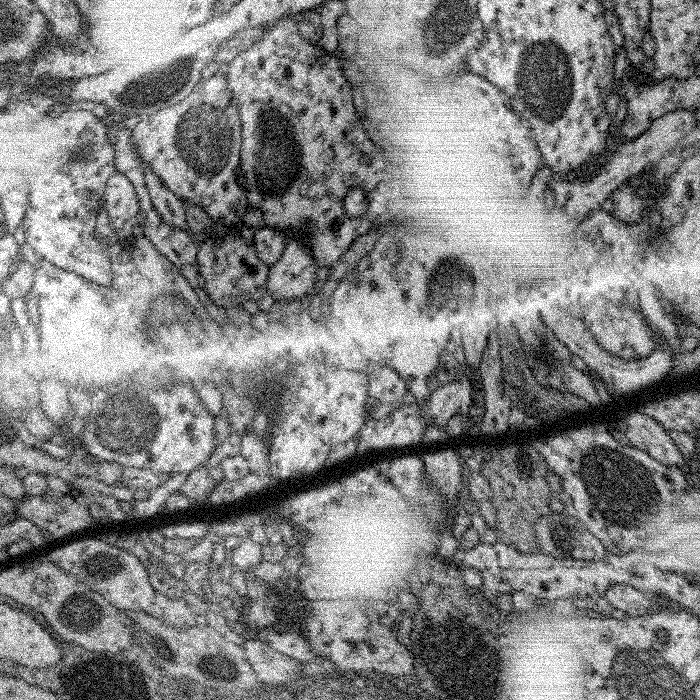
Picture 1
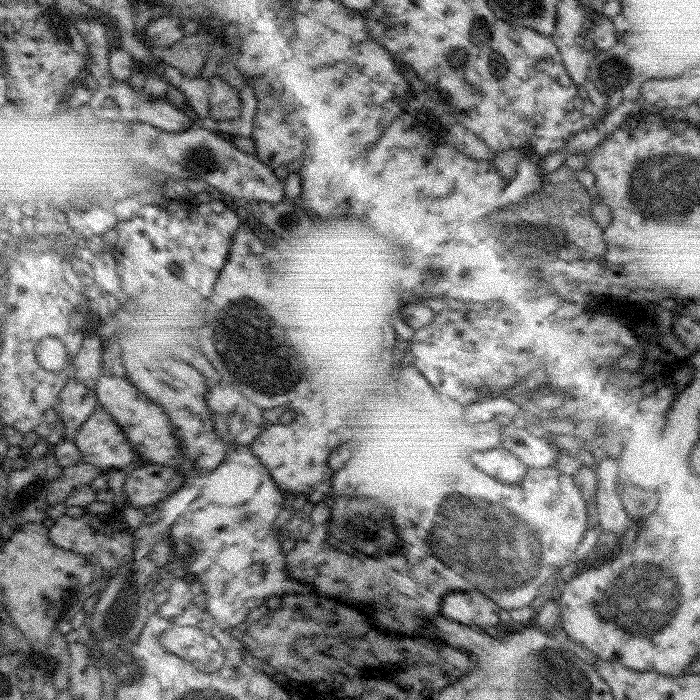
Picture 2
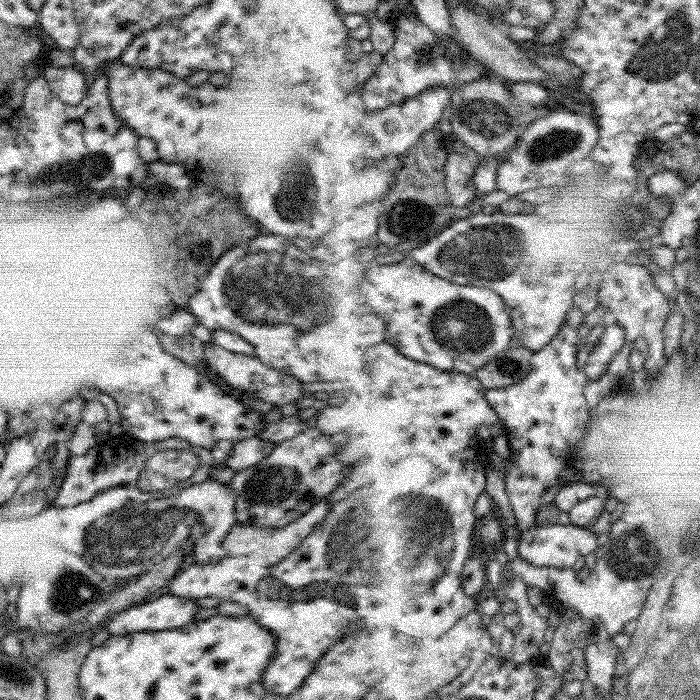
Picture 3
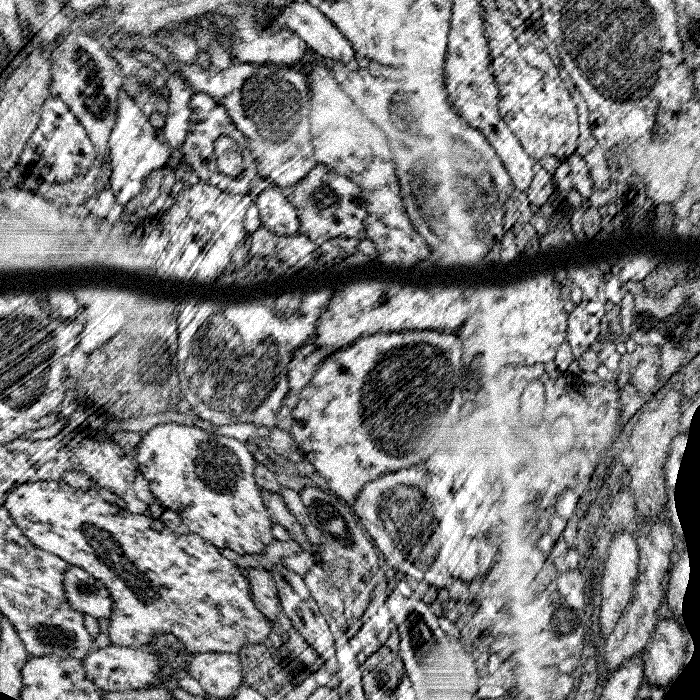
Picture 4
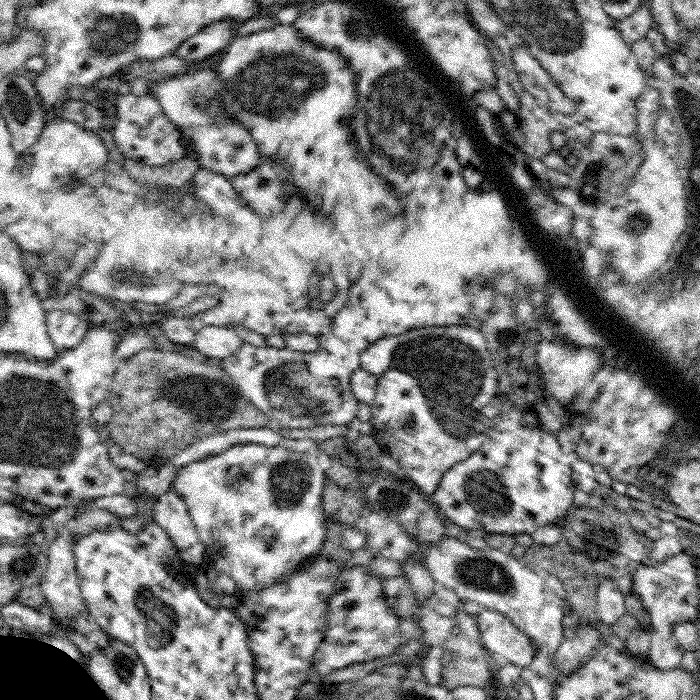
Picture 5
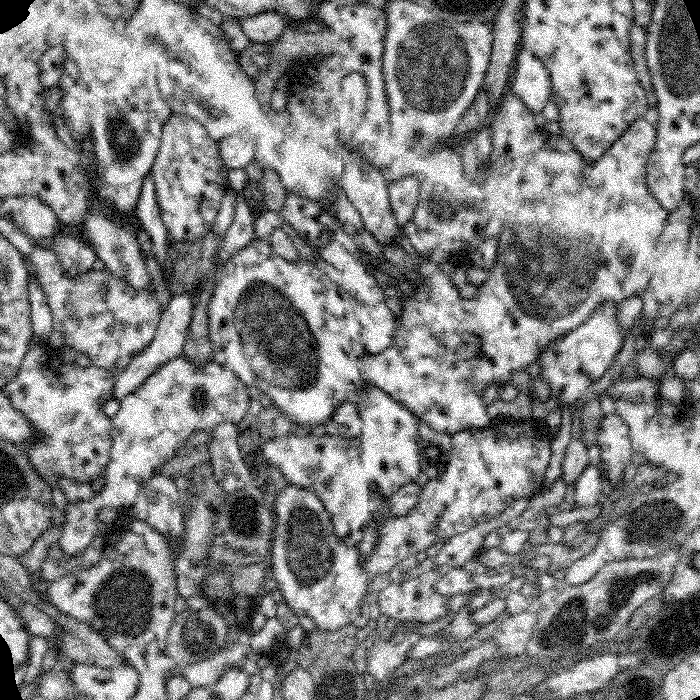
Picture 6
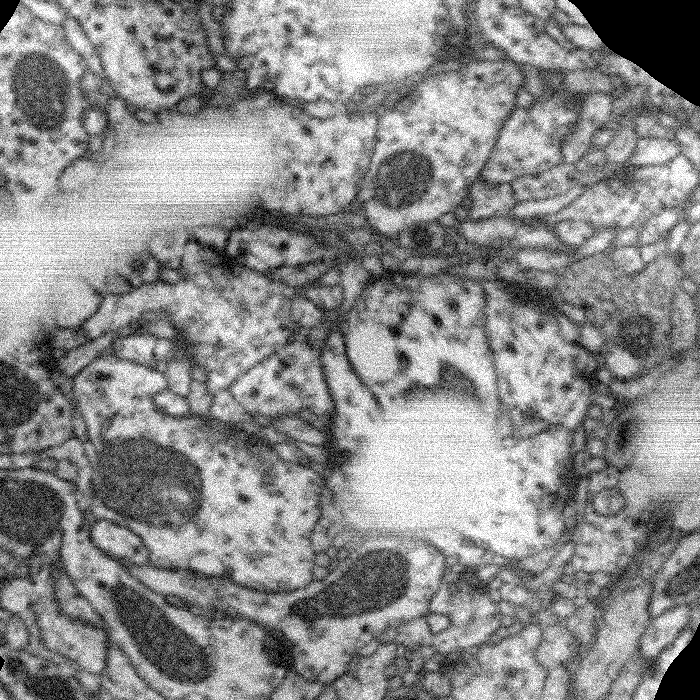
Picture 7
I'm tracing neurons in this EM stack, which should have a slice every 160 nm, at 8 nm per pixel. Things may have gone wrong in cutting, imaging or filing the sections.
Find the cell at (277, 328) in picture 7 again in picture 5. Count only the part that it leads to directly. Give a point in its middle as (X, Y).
(241, 283)

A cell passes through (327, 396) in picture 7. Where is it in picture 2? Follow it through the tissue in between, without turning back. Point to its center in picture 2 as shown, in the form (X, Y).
(415, 389)

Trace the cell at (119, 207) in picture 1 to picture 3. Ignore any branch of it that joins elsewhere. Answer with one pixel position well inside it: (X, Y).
(166, 613)

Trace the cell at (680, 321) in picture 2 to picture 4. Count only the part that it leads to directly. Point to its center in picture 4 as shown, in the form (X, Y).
(33, 208)

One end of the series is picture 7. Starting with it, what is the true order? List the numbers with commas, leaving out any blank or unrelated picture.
7, 2, 5, 4, 3, 6, 1

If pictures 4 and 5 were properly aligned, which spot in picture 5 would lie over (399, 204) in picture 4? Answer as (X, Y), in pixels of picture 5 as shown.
(340, 143)

